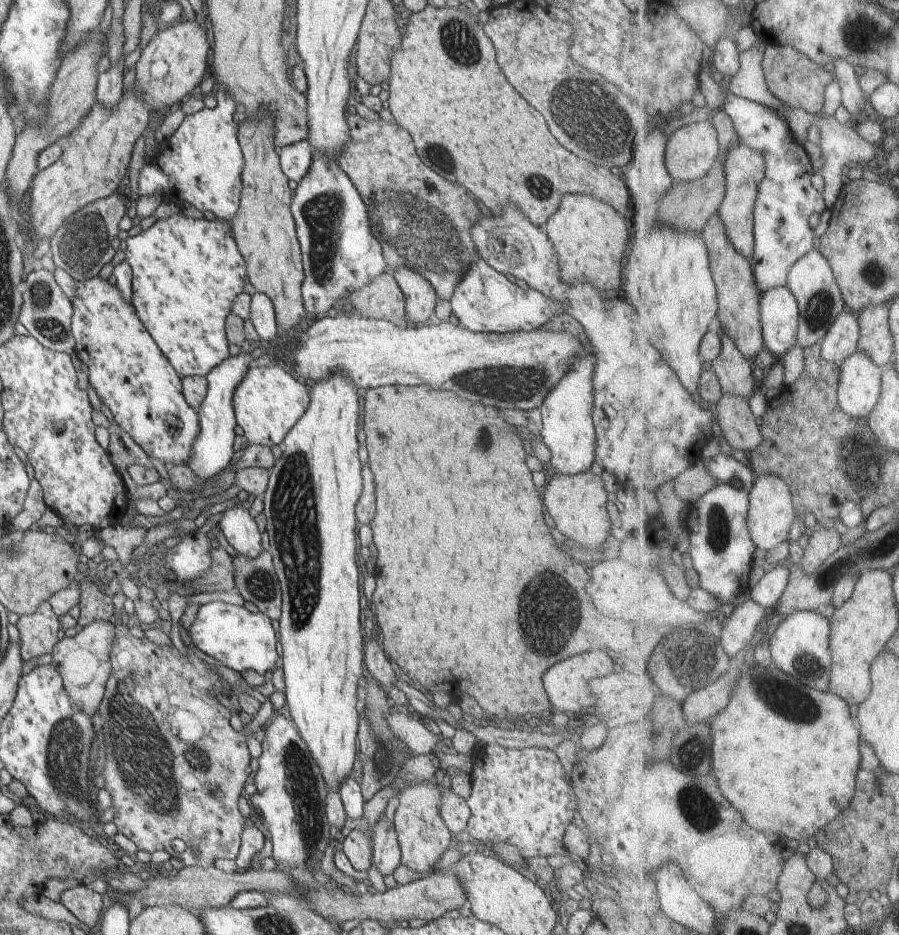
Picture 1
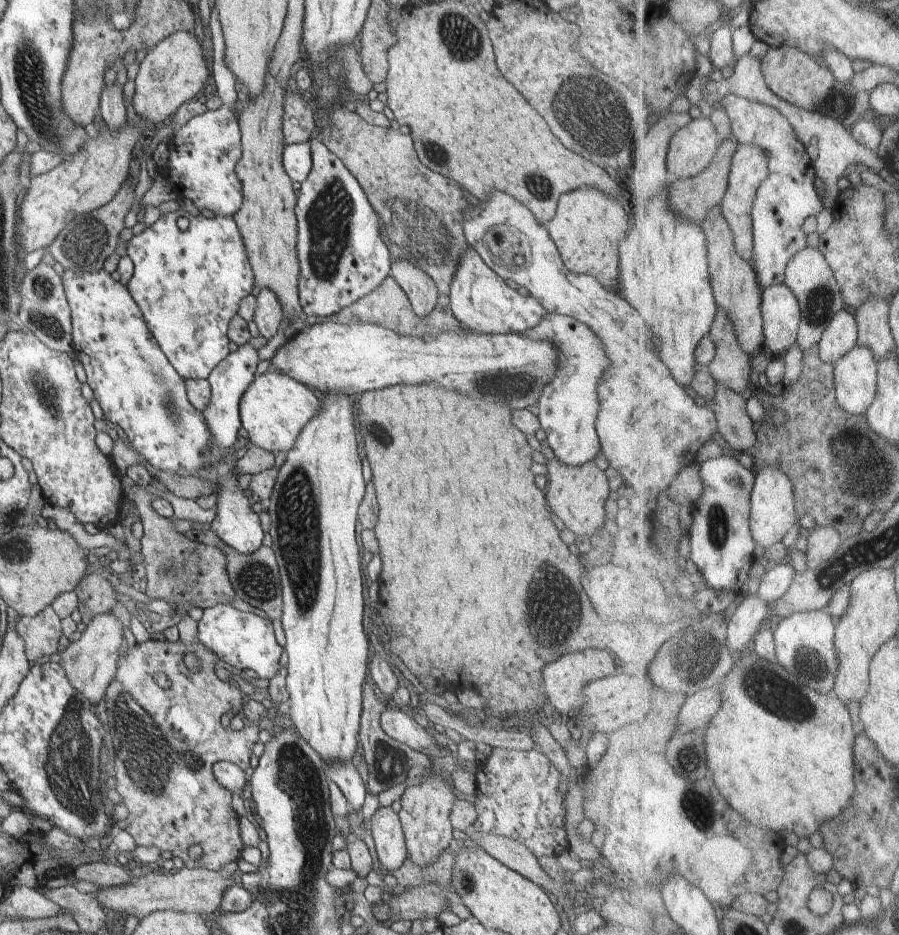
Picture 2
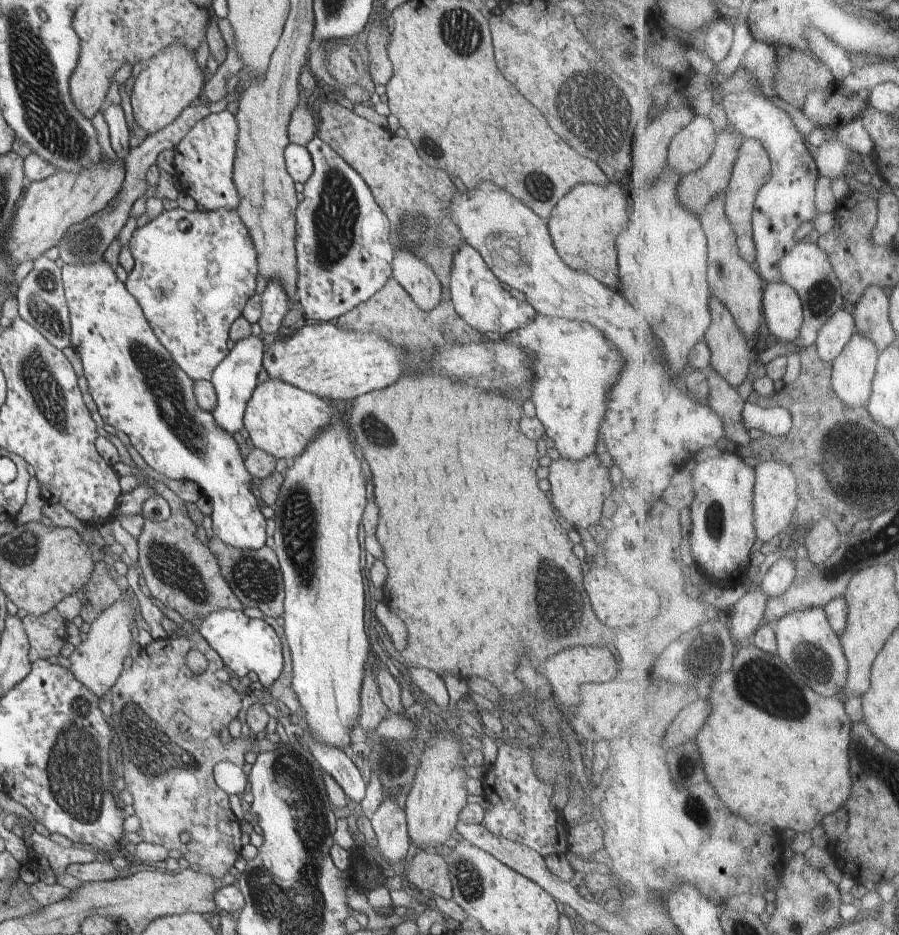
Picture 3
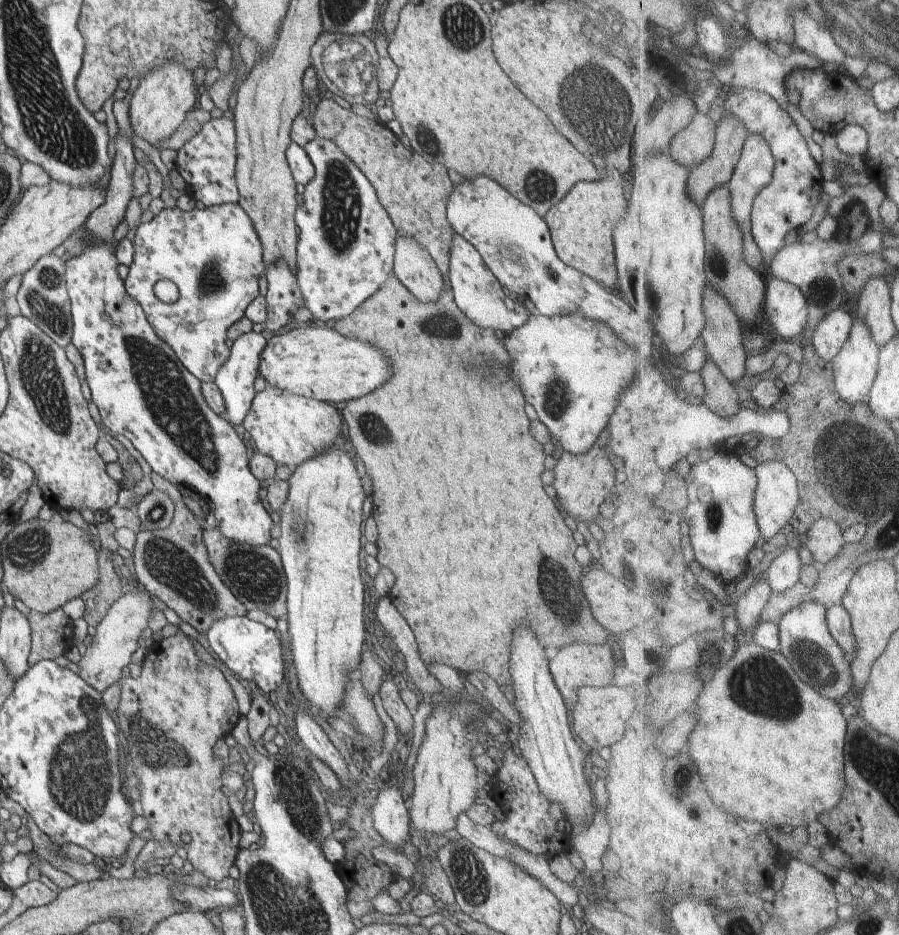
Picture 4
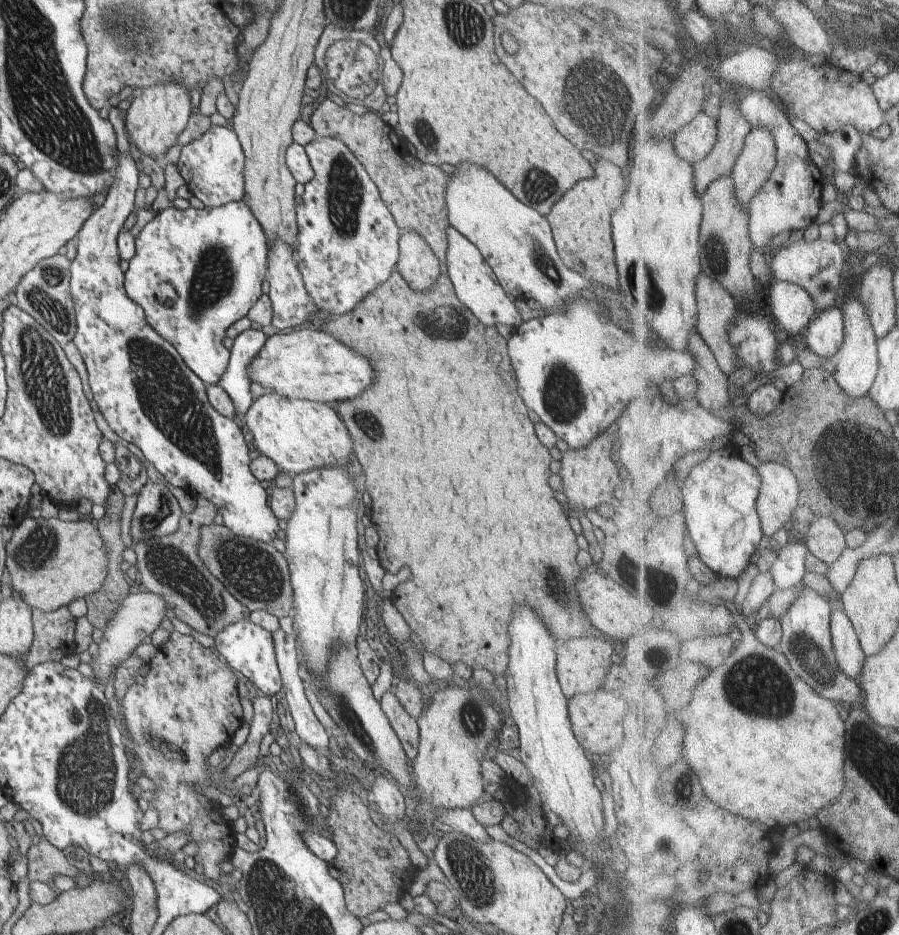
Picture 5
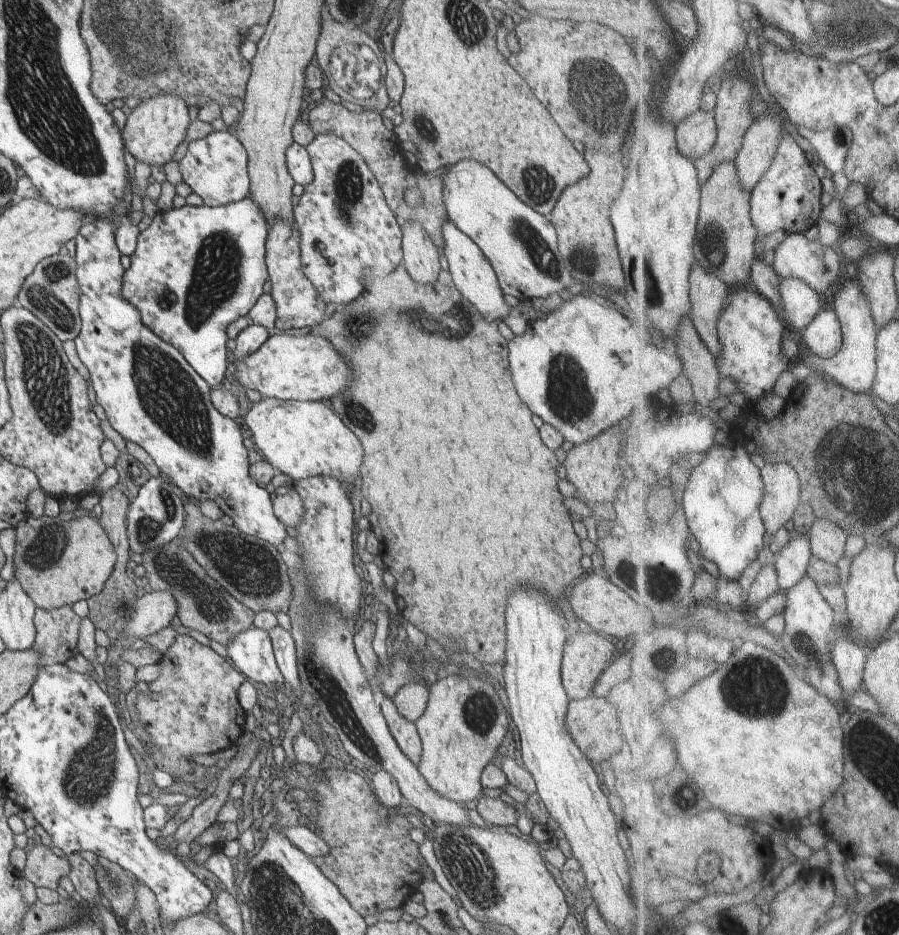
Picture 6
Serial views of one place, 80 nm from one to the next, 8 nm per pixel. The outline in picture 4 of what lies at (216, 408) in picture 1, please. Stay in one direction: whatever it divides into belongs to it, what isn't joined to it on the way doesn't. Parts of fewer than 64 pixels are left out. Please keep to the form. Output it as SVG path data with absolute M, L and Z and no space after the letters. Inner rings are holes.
M255 331L239 336L229 349L228 360L220 367L215 376L215 383L225 402L225 413L222 416L234 426L243 424L243 420L252 406L253 398L256 396L254 382L259 375L260 355L266 346L268 337L267 333Z

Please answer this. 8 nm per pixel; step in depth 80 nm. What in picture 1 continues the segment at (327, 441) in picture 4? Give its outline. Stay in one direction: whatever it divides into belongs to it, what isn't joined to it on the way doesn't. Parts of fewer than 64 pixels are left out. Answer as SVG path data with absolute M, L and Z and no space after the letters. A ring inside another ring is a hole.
M278 362L255 368L255 364L243 377L234 391L233 407L237 425L244 430L252 445L282 446L291 428L302 418L310 404L308 383L292 375Z

